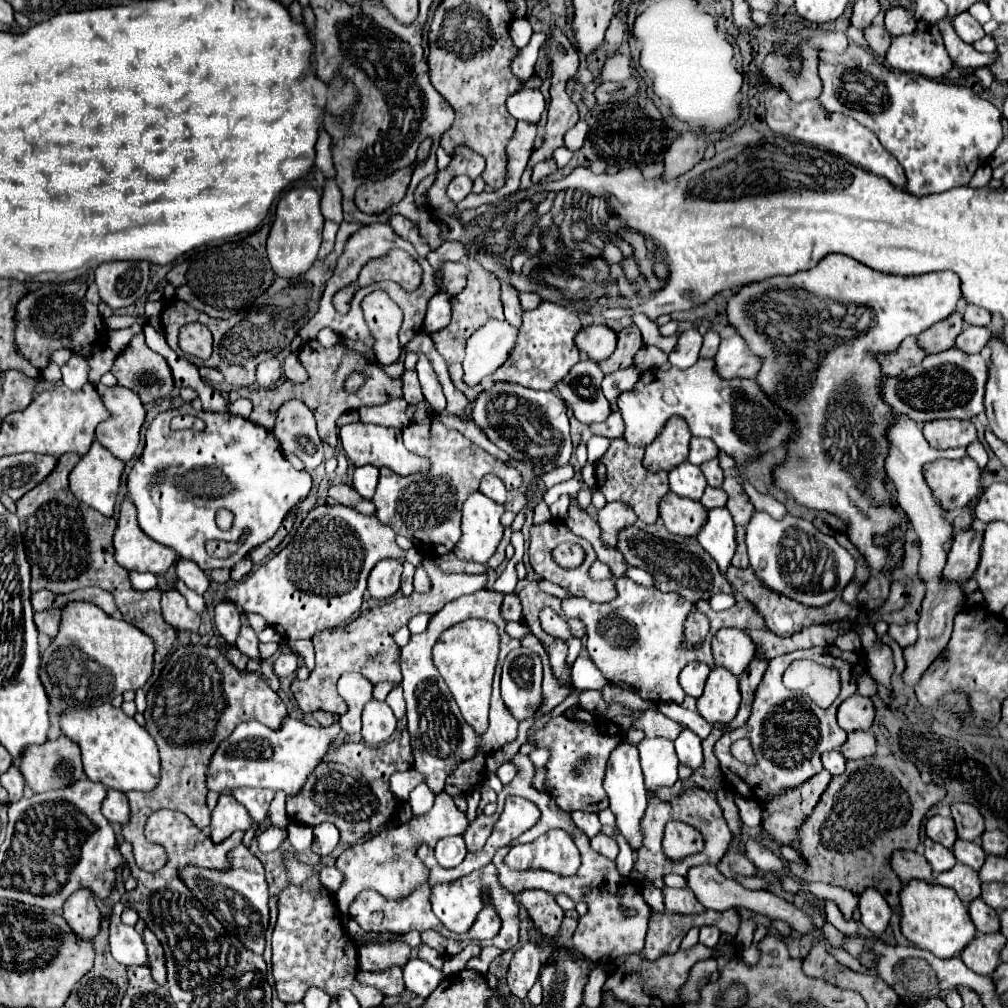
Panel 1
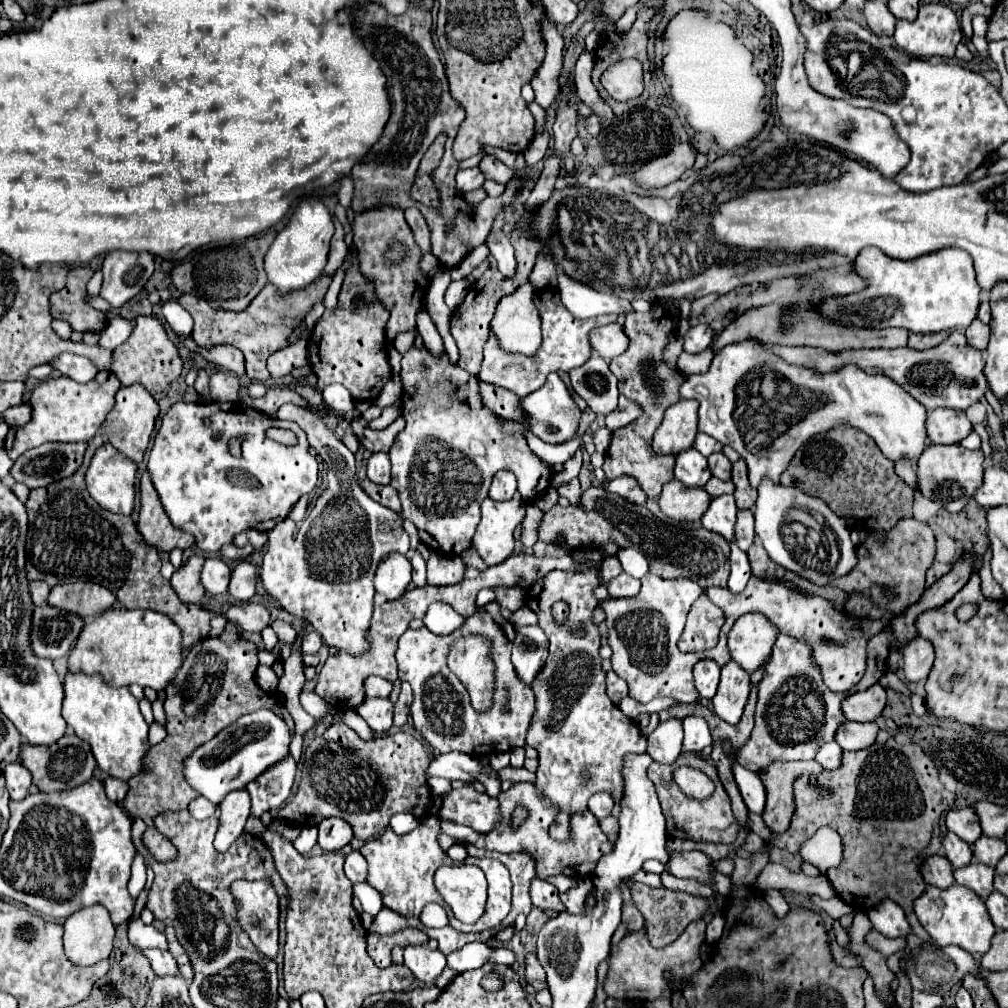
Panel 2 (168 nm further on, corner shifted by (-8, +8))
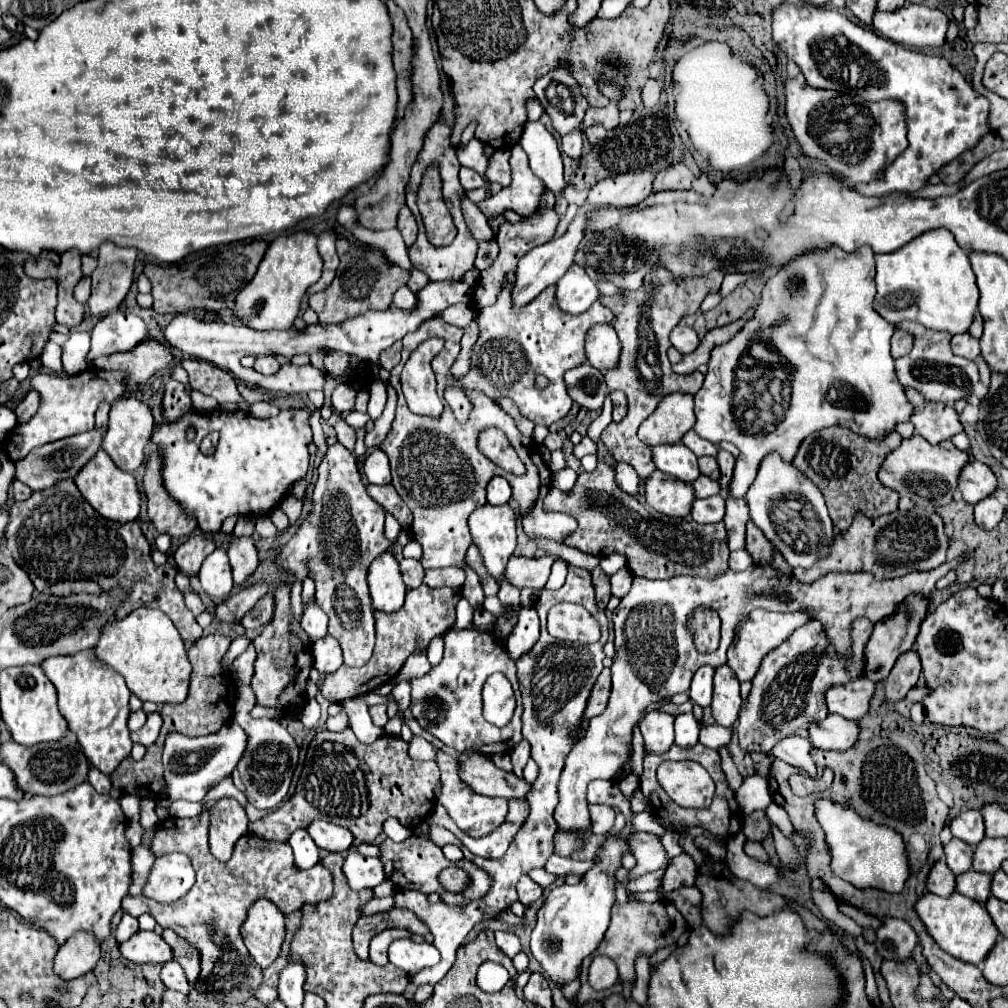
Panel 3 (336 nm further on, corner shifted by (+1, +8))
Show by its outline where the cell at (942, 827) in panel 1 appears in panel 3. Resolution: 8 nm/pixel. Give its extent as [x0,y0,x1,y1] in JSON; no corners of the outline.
[951,810,985,846]

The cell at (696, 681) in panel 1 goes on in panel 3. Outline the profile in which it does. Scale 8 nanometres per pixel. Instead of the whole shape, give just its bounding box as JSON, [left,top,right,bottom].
[689,666,715,708]

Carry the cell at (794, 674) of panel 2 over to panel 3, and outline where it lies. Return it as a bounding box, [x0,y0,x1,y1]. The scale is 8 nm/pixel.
[737,618,873,752]

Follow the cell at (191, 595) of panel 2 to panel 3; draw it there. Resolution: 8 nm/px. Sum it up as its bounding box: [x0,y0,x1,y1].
[173,534,217,576]

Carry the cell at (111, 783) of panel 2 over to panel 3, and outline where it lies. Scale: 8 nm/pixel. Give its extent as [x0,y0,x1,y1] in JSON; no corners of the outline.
[89,768,111,792]

